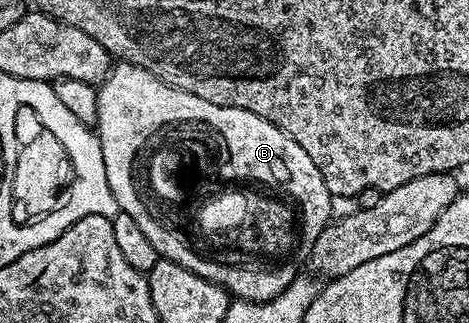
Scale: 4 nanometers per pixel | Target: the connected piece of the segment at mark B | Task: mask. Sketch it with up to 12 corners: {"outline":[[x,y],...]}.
{"outline":[[129,62],[95,133],[118,211],[160,257],[270,301],[293,266],[221,250],[226,184],[330,192],[291,136]]}

